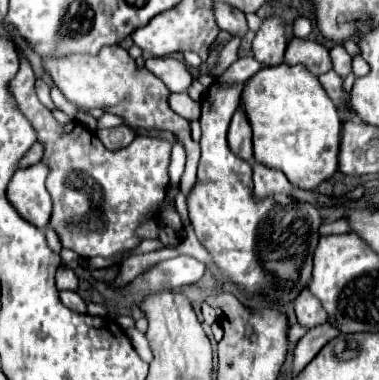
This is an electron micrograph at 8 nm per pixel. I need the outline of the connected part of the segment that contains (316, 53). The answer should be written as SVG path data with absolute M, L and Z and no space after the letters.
M294 38L284 54L286 64L304 64L308 70L316 72L316 76L332 70L332 58L326 46L312 42L312 40L300 40Z

